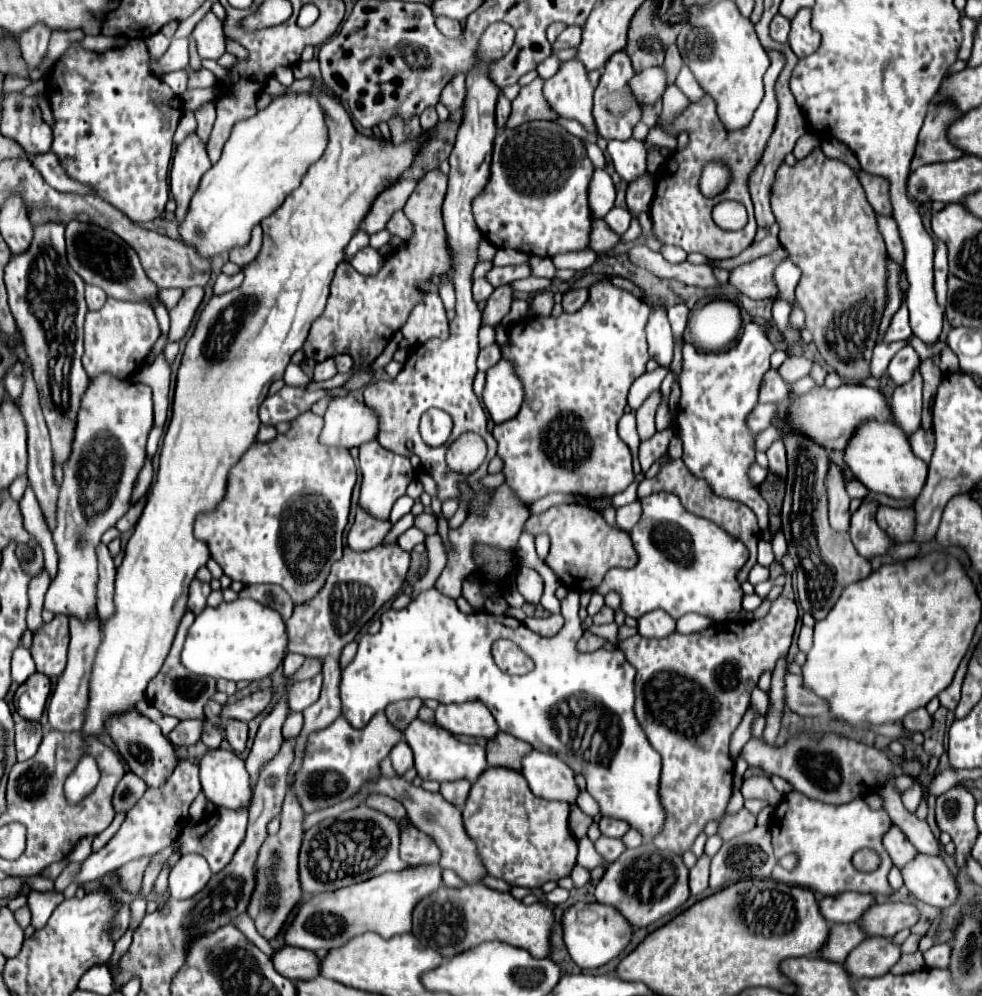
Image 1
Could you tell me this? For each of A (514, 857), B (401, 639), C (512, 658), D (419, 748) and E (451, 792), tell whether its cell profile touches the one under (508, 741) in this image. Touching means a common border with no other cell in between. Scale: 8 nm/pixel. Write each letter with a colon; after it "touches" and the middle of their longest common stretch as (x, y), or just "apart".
A: touches (506, 767)
B: touches (517, 737)
C: apart
D: touches (485, 756)
E: apart

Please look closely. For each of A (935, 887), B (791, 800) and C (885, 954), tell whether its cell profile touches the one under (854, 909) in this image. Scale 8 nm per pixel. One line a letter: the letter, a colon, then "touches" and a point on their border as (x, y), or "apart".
A: apart
B: touches (854, 891)
C: apart

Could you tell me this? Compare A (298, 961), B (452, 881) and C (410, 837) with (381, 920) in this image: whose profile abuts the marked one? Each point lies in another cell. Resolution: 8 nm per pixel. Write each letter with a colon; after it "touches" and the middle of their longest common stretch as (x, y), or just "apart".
A: touches (300, 947)
B: touches (441, 878)
C: touches (423, 864)

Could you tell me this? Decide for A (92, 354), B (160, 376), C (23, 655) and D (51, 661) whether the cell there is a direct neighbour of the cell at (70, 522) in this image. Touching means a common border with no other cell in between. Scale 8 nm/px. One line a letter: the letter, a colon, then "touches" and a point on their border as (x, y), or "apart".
A: touches (110, 374)
B: touches (142, 383)
C: apart
D: touches (63, 614)

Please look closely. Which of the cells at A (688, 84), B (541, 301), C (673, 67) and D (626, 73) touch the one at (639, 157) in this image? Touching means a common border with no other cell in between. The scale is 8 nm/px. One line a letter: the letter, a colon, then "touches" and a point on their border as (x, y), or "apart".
A: apart
B: apart
C: apart
D: touches (619, 139)

